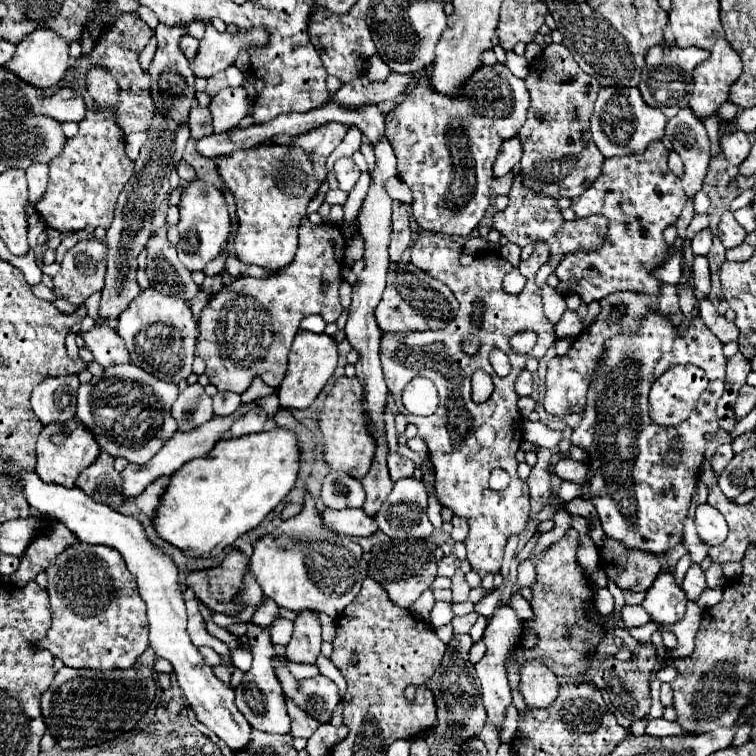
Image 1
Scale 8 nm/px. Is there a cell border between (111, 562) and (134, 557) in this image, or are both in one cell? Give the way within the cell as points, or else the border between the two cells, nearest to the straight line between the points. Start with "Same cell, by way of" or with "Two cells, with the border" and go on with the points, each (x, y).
Two cells, with the border (79, 541), (86, 544), (109, 546), (121, 554), (128, 570), (136, 577), (137, 589), (142, 600), (146, 603), (149, 636)

